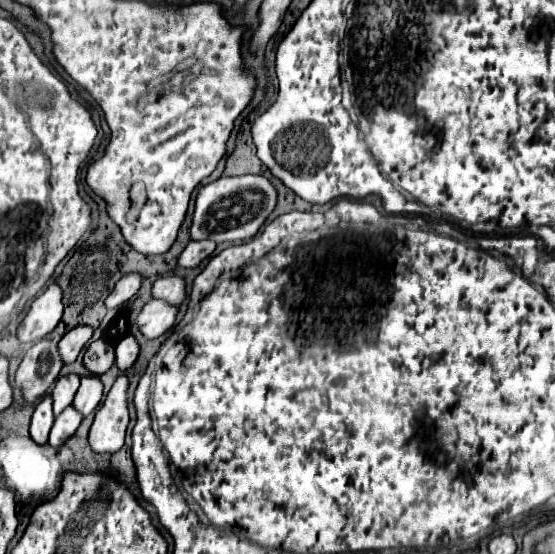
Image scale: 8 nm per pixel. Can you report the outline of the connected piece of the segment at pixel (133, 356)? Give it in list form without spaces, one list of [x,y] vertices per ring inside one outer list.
[[[125,336],[117,348],[115,348],[115,366],[125,372],[133,366],[133,362],[137,360],[137,354],[139,354],[139,346],[135,342],[133,336]]]

